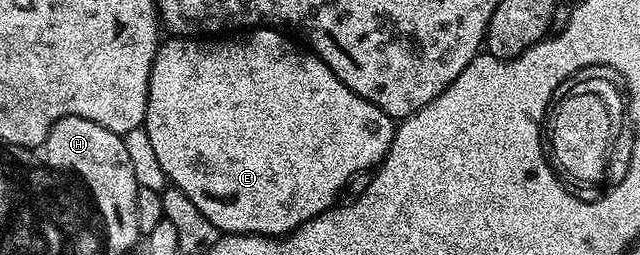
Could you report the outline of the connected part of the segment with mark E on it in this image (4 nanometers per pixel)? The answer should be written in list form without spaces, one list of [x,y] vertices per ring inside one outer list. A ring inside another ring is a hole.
[[[258,27],[250,33],[247,37],[242,37],[239,41],[218,41],[222,39],[199,39],[198,37],[180,37],[177,35],[171,36],[171,41],[163,40],[158,49],[157,59],[154,61],[153,71],[150,74],[150,106],[146,112],[146,120],[144,127],[146,131],[152,133],[152,143],[156,147],[156,153],[164,165],[164,169],[168,176],[172,180],[176,181],[177,185],[192,201],[195,205],[211,222],[216,226],[223,234],[227,233],[261,233],[264,237],[281,237],[287,233],[291,233],[294,229],[299,229],[304,223],[308,223],[313,217],[319,217],[321,213],[326,212],[328,209],[333,209],[338,197],[342,193],[342,188],[353,179],[357,173],[362,173],[365,169],[373,170],[375,167],[381,165],[382,160],[386,158],[387,153],[390,151],[390,144],[394,138],[394,130],[396,128],[395,118],[386,114],[383,109],[376,107],[368,99],[364,99],[360,95],[356,95],[356,91],[352,91],[348,86],[338,78],[335,73],[328,68],[322,58],[313,51],[307,51],[297,40],[289,41],[285,32],[279,31],[273,27]]]

